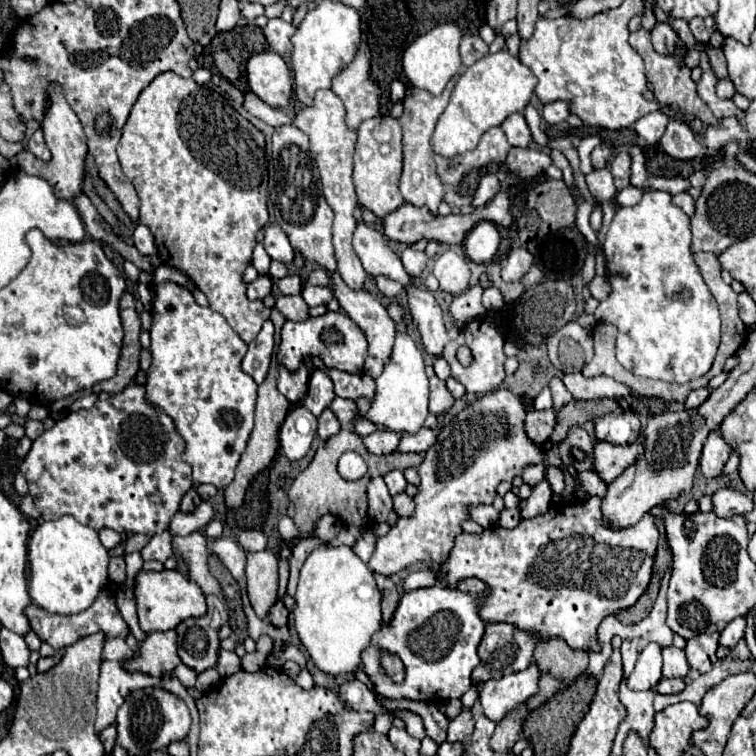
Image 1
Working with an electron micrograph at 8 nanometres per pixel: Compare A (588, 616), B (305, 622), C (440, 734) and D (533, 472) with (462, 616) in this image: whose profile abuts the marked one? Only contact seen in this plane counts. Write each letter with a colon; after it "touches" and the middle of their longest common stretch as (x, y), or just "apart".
A: touches (483, 598)
B: touches (369, 644)
C: touches (407, 698)
D: apart

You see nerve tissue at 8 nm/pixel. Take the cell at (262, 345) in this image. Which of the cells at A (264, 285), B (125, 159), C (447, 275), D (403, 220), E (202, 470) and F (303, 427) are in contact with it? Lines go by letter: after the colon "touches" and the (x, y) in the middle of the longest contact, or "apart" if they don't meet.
A: apart
B: touches (259, 330)
C: apart
D: apart
E: touches (244, 370)
F: apart

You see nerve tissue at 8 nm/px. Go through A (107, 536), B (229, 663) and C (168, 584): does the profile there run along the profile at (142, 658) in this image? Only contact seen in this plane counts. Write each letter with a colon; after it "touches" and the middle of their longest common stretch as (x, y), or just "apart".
A: apart
B: apart
C: touches (160, 631)

